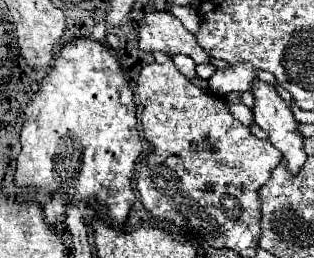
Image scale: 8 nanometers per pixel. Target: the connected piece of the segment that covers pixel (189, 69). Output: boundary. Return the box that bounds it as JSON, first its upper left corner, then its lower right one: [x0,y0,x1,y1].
[173,54,199,78]

